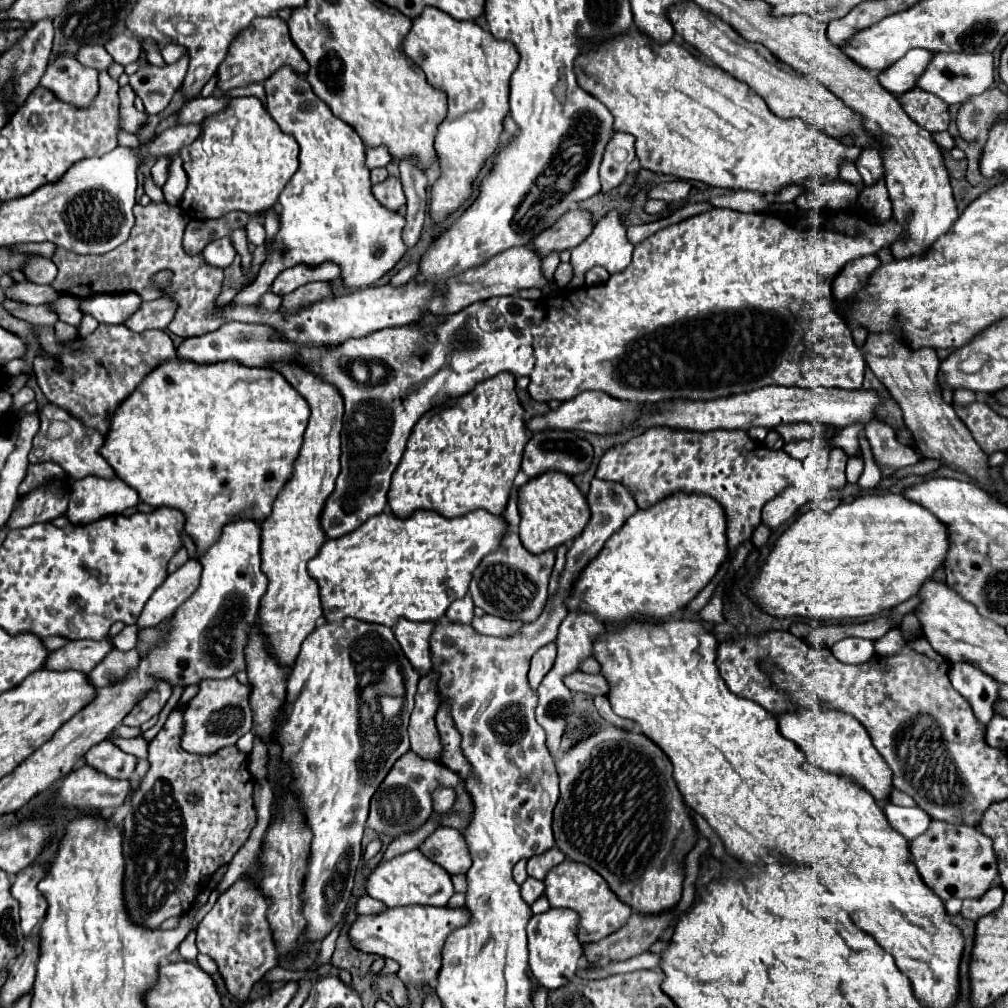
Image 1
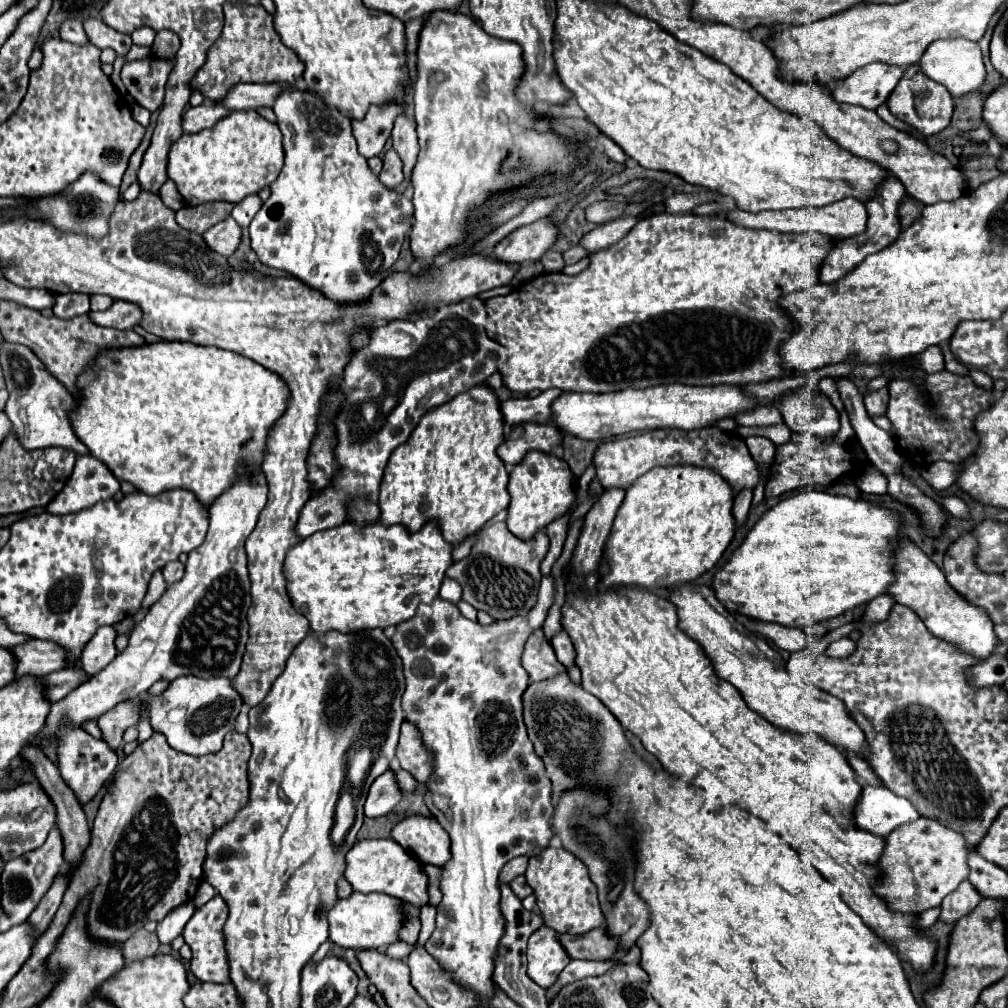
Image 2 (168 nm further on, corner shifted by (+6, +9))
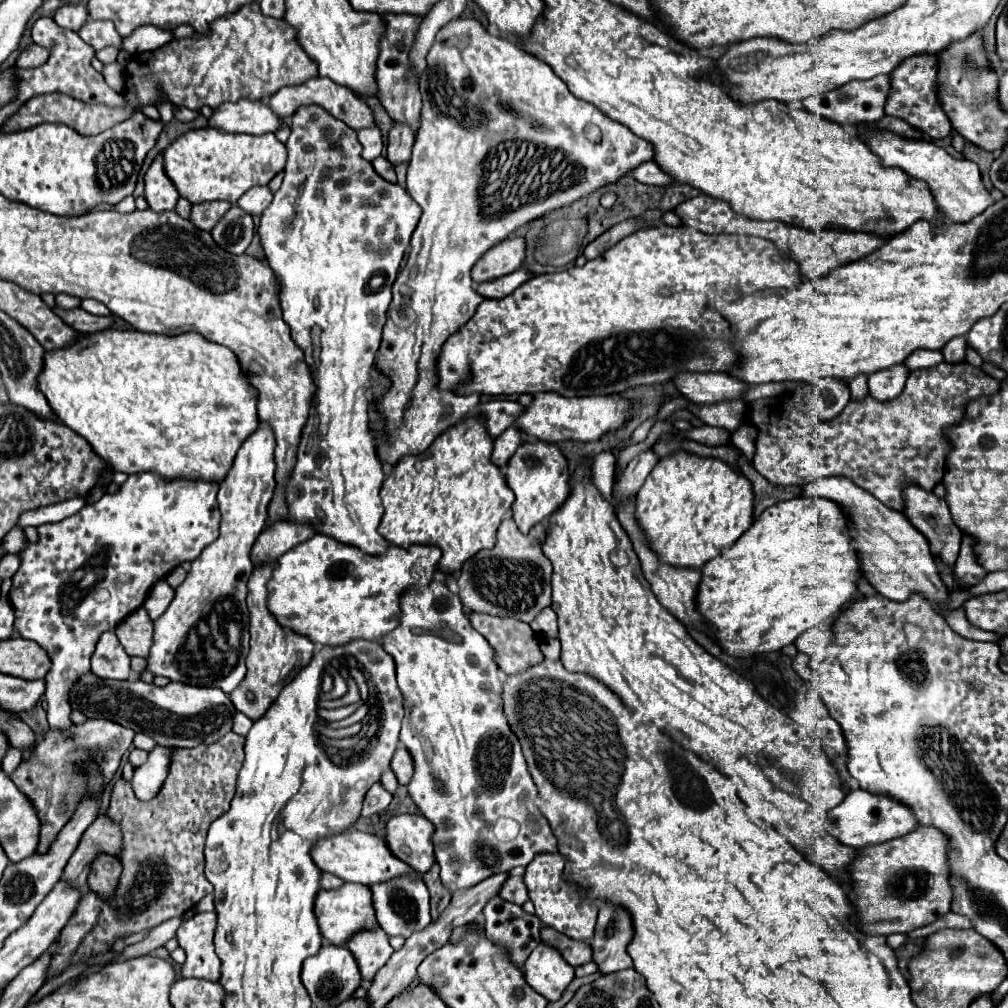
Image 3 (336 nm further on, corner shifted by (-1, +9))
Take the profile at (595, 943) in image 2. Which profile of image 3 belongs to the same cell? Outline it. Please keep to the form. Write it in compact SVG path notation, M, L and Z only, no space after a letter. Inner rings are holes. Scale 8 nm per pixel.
M543 928L541 940L545 944L551 944L553 948L557 948L561 952L561 956L573 968L577 968L577 966L593 960L593 950L591 950L591 946L587 942L583 942L583 940L571 940L569 936L557 932L555 928Z

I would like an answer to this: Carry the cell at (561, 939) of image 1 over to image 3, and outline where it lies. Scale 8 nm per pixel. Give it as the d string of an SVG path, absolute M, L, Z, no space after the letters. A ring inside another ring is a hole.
M541 942L525 964L525 980L527 984L543 994L549 1002L555 1002L561 998L563 990L569 986L569 982L575 976L575 968L571 968L563 956L551 948L549 944Z

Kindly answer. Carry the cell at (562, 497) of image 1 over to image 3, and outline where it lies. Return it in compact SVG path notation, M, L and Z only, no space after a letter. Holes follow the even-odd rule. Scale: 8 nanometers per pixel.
M541 440L521 444L519 452L515 452L515 456L511 458L511 464L507 464L505 476L509 488L515 492L513 520L523 534L527 534L531 526L549 518L555 510L559 510L559 506L563 506L563 502L571 494L567 458L555 444L543 444Z

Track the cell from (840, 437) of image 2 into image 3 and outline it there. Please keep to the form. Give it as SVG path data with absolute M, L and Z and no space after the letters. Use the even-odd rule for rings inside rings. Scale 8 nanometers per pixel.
M857 376L855 380L851 380L849 390L851 390L851 400L867 398L867 376Z

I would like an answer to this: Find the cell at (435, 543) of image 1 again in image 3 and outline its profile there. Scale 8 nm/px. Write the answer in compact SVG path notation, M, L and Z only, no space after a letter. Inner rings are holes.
M315 534L313 538L297 544L277 560L277 568L273 572L273 578L269 580L269 610L275 614L277 622L283 628L309 636L313 644L339 646L355 638L381 640L401 622L401 594L415 584L431 584L435 572L439 570L439 560L441 548L437 546L413 544L407 550L391 544L385 554L371 556L331 536Z

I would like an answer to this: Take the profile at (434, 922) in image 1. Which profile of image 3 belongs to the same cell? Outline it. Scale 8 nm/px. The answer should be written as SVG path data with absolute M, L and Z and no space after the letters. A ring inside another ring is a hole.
M343 884L337 890L319 890L319 896L315 900L315 914L319 916L323 938L335 946L345 946L347 940L351 940L355 934L377 928L373 892L365 884Z

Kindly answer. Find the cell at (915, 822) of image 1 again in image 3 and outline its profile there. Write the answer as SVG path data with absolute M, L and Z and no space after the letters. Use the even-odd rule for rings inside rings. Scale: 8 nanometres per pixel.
M857 788L857 790L851 790L839 806L831 808L825 824L831 824L831 828L827 828L827 830L839 842L853 846L853 848L863 848L867 844L881 844L881 842L899 838L899 836L915 830L917 816L907 804L901 804L893 796L873 794L863 788Z

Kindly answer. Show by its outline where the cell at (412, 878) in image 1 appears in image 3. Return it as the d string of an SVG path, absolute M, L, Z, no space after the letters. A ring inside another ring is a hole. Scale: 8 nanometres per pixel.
M347 830L335 838L327 838L321 840L313 850L311 856L315 860L315 864L319 864L319 868L323 872L335 874L339 876L343 882L359 882L359 884L379 884L379 882L387 882L393 878L415 878L419 876L411 866L407 866L403 860L395 860L395 854L387 848L385 840L367 832L359 832L359 830Z

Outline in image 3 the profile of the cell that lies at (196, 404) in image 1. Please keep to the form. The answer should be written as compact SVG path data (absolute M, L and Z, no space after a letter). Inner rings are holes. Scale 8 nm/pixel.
M109 328L103 332L85 334L85 336L81 336L81 340L77 340L67 350L45 352L43 374L39 378L39 390L45 394L45 398L49 400L49 406L53 408L53 412L61 418L61 422L65 426L69 426L71 430L81 434L91 444L93 452L97 456L101 456L103 460L107 460L107 464L115 472L125 472L125 474L151 472L151 474L159 474L163 478L167 478L167 480L175 480L175 478L197 480L197 478L201 478L201 480L209 480L209 482L219 484L227 476L239 446L259 426L259 418L257 418L257 398L259 396L255 394L257 390L251 384L251 376L247 372L243 372L237 356L231 354L229 348L223 348L215 342L207 342L197 332L185 332L179 336L151 336L151 334L143 334L139 330L111 330Z

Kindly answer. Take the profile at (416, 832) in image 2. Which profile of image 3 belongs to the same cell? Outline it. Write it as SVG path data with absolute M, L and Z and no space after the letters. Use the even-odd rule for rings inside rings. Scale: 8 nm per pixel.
M401 814L387 822L387 846L419 874L425 874L435 864L431 836L435 826L421 814Z

